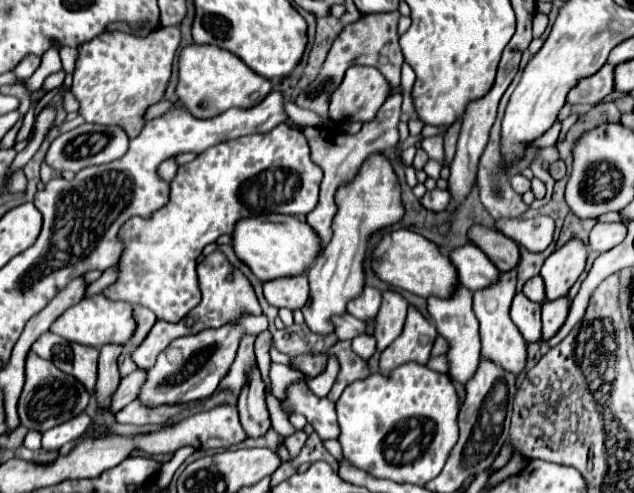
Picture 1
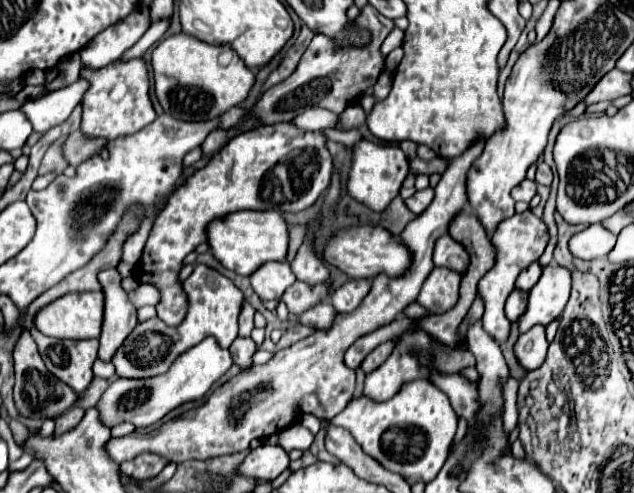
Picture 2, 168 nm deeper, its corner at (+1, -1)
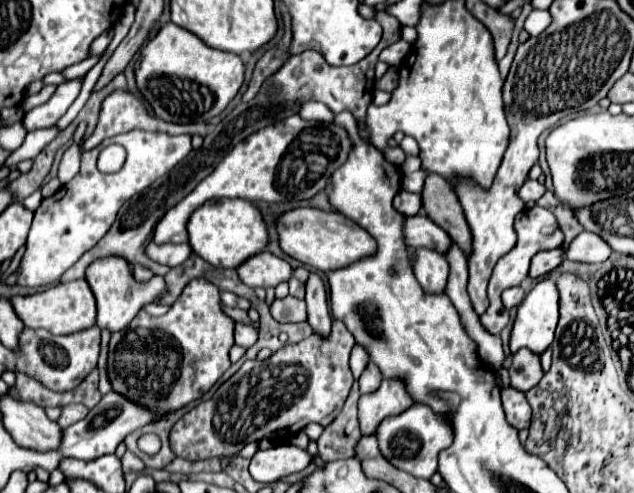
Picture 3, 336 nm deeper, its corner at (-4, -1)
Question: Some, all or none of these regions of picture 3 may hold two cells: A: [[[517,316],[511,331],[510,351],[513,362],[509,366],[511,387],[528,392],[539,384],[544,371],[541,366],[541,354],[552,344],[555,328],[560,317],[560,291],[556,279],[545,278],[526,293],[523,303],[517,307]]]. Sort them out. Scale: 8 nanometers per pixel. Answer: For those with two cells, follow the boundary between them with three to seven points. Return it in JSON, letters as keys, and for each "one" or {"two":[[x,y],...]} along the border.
{"A":{"two":[[512,353],[521,347],[528,347],[540,354]]}}

